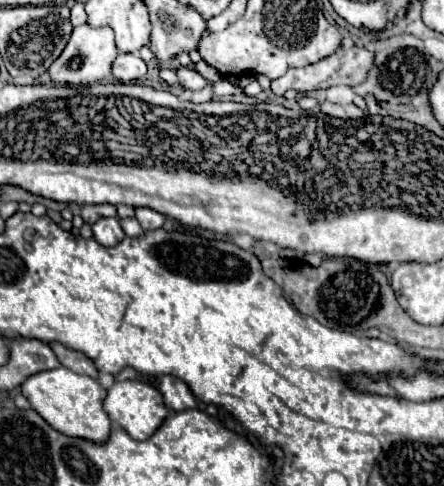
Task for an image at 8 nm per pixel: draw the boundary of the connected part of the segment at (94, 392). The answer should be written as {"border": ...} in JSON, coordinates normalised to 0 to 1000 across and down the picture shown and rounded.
{"border":[[[146,753],[88,765],[47,790],[52,815],[70,827],[74,844],[124,885],[160,901],[187,901],[214,914],[236,914],[250,893],[250,864],[232,844],[241,802],[196,770],[173,770]]]}

